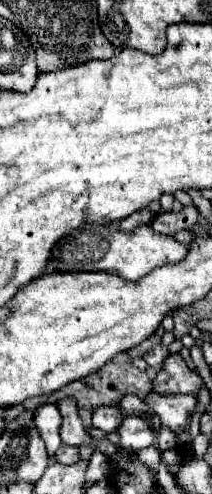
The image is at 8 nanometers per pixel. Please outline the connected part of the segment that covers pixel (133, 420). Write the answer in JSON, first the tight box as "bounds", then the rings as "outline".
{"bounds":[117,417,155,451],"outline":[[[125,417],[117,431],[121,435],[121,445],[127,451],[139,451],[155,445],[155,431],[143,417]]]}

